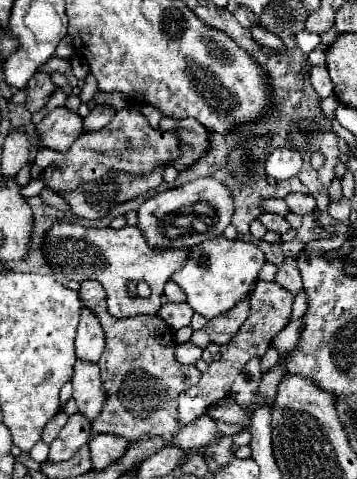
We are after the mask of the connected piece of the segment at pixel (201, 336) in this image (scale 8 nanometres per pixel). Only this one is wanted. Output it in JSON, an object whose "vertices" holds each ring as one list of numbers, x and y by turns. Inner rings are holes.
{"vertices":[[249,297,239,301,237,307,233,307,225,315,217,315,215,319,211,319,205,325,205,329,193,331,191,343,199,345,201,349,205,349,211,341,215,341,219,345,227,345,231,341,231,337,235,335,235,331,239,331,239,327,245,323,247,315,249,315]]}

